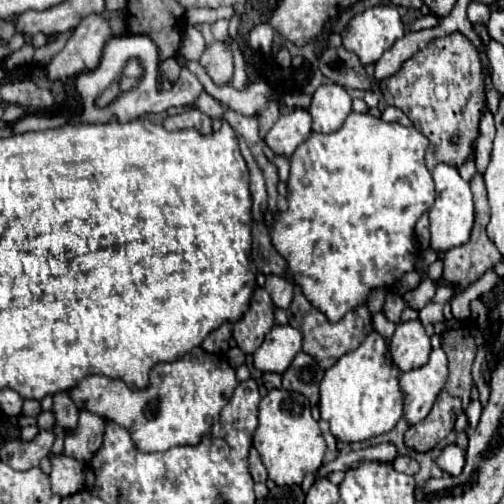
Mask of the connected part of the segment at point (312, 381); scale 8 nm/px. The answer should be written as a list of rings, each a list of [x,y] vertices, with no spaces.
[[[298,353],[288,371],[282,375],[282,385],[286,391],[298,391],[312,403],[318,403],[318,385],[324,377],[324,371],[318,363],[306,355]]]

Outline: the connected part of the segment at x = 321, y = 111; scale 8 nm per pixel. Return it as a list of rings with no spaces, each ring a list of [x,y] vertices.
[[[322,85],[316,89],[310,105],[312,129],[318,133],[332,133],[340,129],[352,111],[352,99],[340,85]]]

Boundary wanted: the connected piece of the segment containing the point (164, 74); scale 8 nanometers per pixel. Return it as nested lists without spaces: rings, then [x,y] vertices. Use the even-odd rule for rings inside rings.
[[[170,58],[160,64],[160,74],[163,80],[175,83],[180,75],[181,67],[176,58]]]

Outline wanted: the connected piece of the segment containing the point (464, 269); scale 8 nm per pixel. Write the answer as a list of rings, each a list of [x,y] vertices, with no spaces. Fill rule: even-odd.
[[[480,173],[474,175],[474,179],[470,181],[470,187],[472,187],[474,205],[476,205],[476,223],[474,223],[474,229],[472,229],[472,237],[466,245],[454,247],[444,255],[444,275],[442,275],[446,285],[464,285],[464,289],[470,287],[472,283],[476,283],[488,269],[492,269],[496,263],[502,261],[496,245],[492,245],[492,241],[486,233],[486,225],[488,225],[488,217],[490,217],[490,205],[488,205],[488,199],[486,199],[486,187],[484,187],[484,181],[482,181]]]

